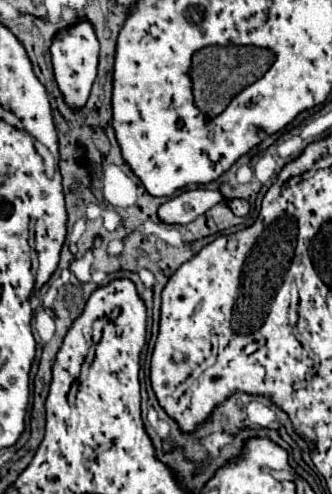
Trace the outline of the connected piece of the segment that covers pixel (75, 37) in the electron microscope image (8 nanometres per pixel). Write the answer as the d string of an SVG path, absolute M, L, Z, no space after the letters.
M81 21L79 25L73 25L69 29L63 29L55 35L51 45L53 55L53 71L57 85L67 99L69 107L83 107L87 101L87 95L91 91L91 85L97 75L97 57L99 57L99 41L93 33L93 27L87 21Z

